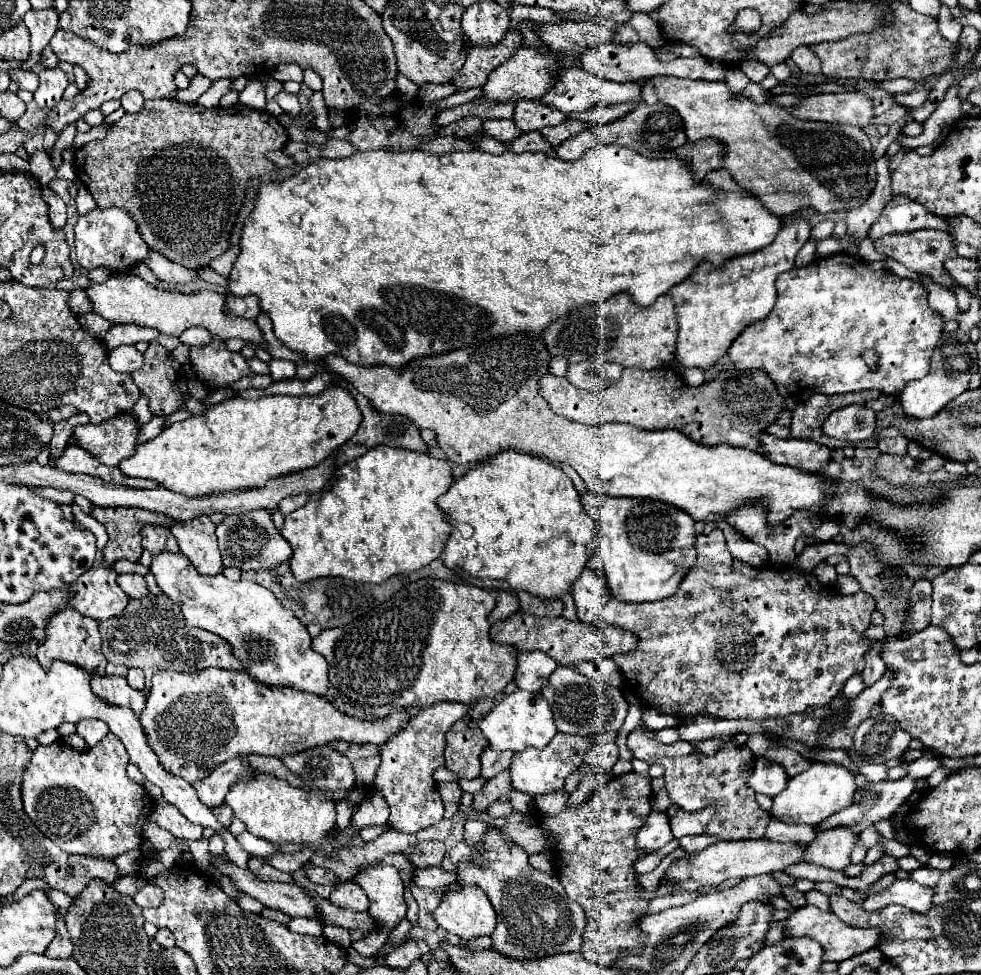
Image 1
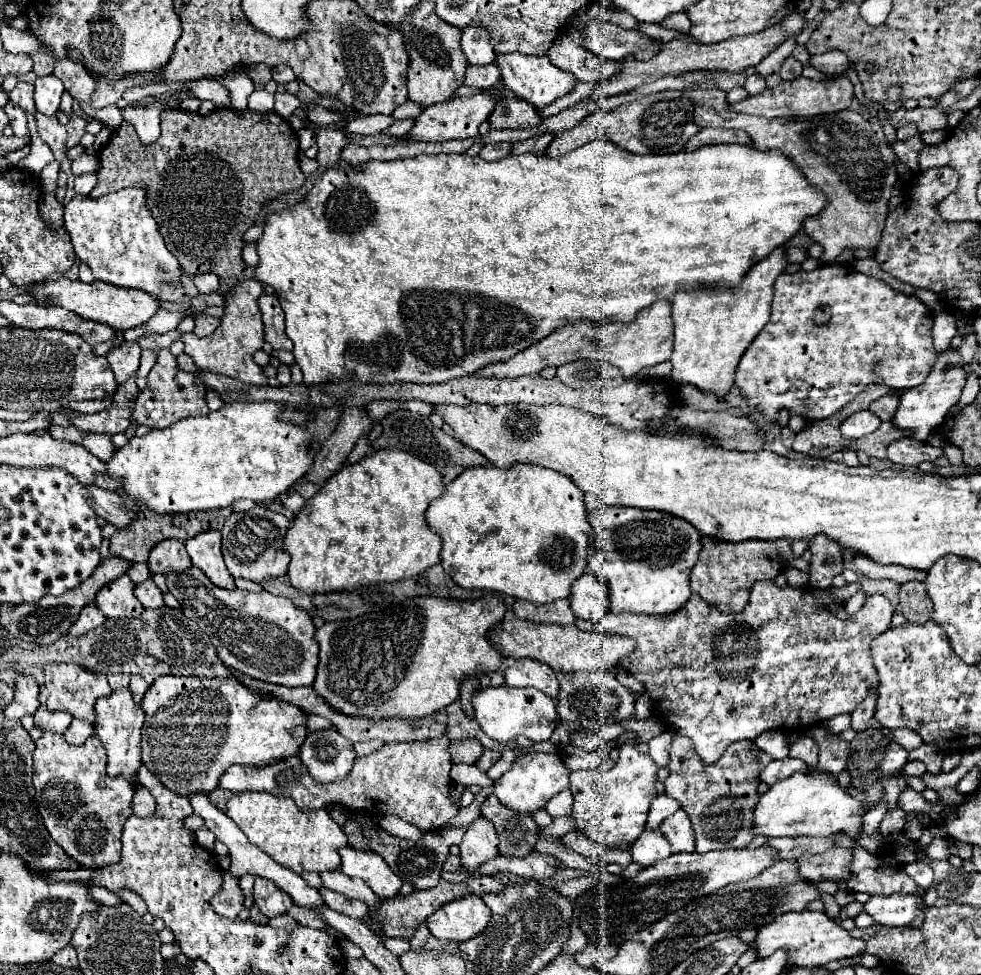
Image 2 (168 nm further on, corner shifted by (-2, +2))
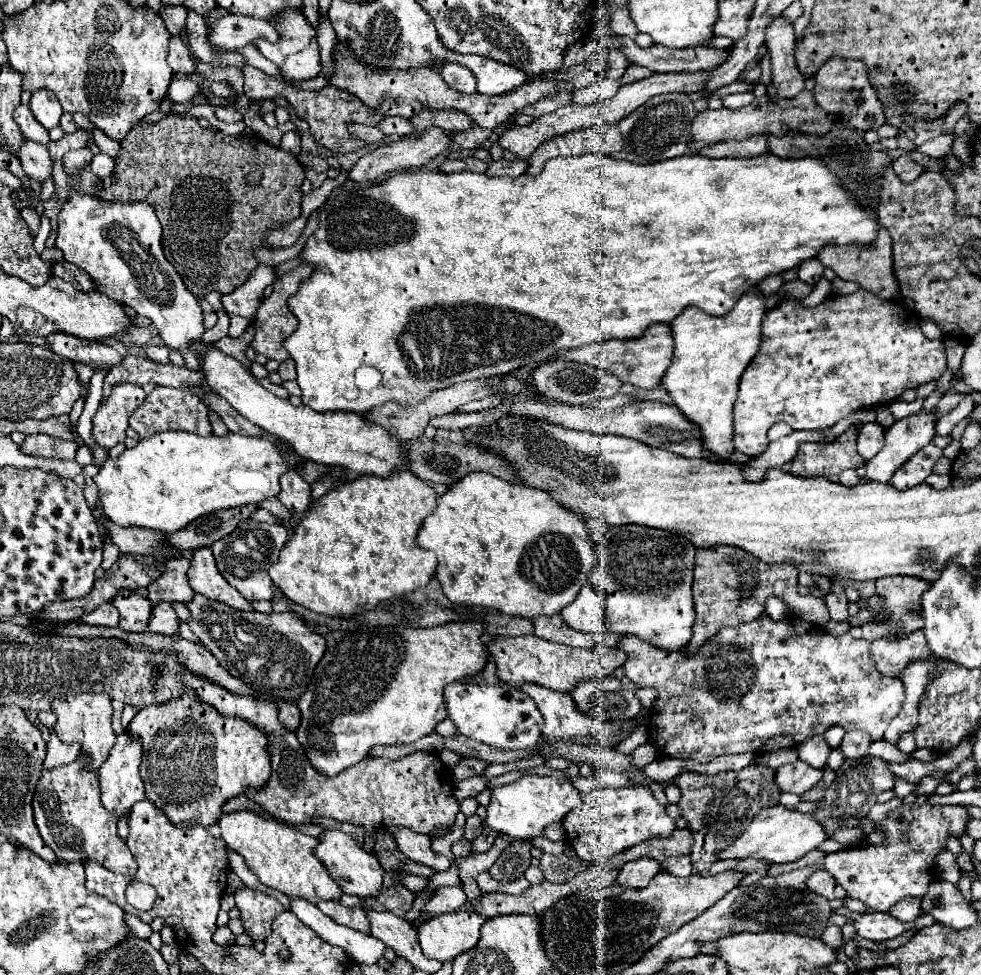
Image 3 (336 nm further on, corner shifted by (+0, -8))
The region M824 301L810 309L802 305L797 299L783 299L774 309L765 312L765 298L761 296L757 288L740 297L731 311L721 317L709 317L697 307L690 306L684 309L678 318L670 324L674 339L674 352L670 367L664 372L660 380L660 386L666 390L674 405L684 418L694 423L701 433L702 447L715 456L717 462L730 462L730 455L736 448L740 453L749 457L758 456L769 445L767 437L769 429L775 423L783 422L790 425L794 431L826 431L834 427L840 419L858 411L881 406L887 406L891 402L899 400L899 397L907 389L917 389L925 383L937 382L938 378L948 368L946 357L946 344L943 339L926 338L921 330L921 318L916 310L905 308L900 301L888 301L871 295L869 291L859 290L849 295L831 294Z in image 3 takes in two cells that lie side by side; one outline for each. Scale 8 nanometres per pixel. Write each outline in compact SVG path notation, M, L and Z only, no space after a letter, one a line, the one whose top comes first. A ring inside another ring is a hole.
M755 288L740 297L734 308L721 317L709 317L701 309L690 306L669 323L675 345L670 367L664 372L660 386L666 390L675 407L684 414L684 418L699 428L702 447L712 453L717 462L730 462L730 455L735 451L733 443L735 401L738 397L741 377L758 353L764 316L765 298Z
M863 290L850 293L849 295L831 294L829 297L825 298L826 299L824 299L818 307L814 307L813 309L805 307L797 299L783 299L774 309L765 312L761 326L760 347L758 353L756 353L754 359L750 361L741 377L739 393L733 411L733 443L740 453L749 457L764 453L769 445L769 439L767 437L768 431L775 423L784 421L784 423L790 425L794 431L824 432L834 427L840 419L849 416L859 409L867 410L887 406L891 402L899 400L899 397L907 389L917 389L917 387L925 383L930 383L931 381L937 382L938 378L942 376L942 373L948 368L945 341L943 341L943 339L930 339L925 337L921 330L921 318L916 310L905 308L900 301L880 299L877 298L876 295L871 295L869 291Z

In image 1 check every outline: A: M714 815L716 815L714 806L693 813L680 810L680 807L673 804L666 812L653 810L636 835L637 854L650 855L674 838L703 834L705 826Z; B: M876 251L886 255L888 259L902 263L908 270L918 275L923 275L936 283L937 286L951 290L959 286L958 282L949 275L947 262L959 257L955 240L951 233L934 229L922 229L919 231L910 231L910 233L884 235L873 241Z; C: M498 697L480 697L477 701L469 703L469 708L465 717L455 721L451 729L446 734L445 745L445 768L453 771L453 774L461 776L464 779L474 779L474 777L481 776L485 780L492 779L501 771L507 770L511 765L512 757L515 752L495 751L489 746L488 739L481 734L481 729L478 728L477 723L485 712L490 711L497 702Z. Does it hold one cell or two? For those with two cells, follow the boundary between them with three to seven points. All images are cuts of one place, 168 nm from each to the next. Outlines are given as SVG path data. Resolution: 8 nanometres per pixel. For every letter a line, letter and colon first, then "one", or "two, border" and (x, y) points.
A: two, border (666, 812), (668, 825), (675, 837)
B: one
C: two, border (488, 745), (480, 753), (481, 775)

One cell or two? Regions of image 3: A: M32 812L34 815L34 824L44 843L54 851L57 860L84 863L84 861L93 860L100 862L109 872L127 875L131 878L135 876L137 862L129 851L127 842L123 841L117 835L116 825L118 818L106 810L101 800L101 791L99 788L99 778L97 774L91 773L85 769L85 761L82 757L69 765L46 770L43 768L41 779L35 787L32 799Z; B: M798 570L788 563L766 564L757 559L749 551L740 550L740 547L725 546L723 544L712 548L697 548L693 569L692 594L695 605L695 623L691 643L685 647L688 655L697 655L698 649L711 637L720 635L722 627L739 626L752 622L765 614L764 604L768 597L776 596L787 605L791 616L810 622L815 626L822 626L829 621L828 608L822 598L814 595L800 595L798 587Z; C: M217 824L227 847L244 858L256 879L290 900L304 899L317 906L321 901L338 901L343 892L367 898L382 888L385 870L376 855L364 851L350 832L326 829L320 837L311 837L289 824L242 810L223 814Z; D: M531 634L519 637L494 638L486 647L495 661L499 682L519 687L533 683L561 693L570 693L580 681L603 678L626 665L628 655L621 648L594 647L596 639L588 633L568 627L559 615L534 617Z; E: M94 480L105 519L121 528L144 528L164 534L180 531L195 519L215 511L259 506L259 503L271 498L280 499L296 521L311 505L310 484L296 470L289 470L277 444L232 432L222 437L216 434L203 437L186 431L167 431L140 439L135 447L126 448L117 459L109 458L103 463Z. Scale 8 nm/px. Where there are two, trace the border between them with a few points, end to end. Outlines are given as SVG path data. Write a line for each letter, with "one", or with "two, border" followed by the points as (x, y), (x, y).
A: one
B: one
C: two, border (317, 837), (313, 854), (343, 891)
D: two, border (533, 633), (545, 640), (559, 642), (568, 646), (580, 648), (593, 647)
E: two, border (289, 470), (278, 480), (280, 489), (276, 495), (277, 497)

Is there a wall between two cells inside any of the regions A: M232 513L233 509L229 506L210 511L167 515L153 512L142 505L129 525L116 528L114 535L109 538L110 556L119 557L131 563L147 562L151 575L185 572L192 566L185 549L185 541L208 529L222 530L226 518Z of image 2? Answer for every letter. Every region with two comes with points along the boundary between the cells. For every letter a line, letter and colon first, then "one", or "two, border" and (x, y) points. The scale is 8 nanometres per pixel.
A: two, border (184, 542), (176, 539), (160, 540), (148, 552), (147, 561)

